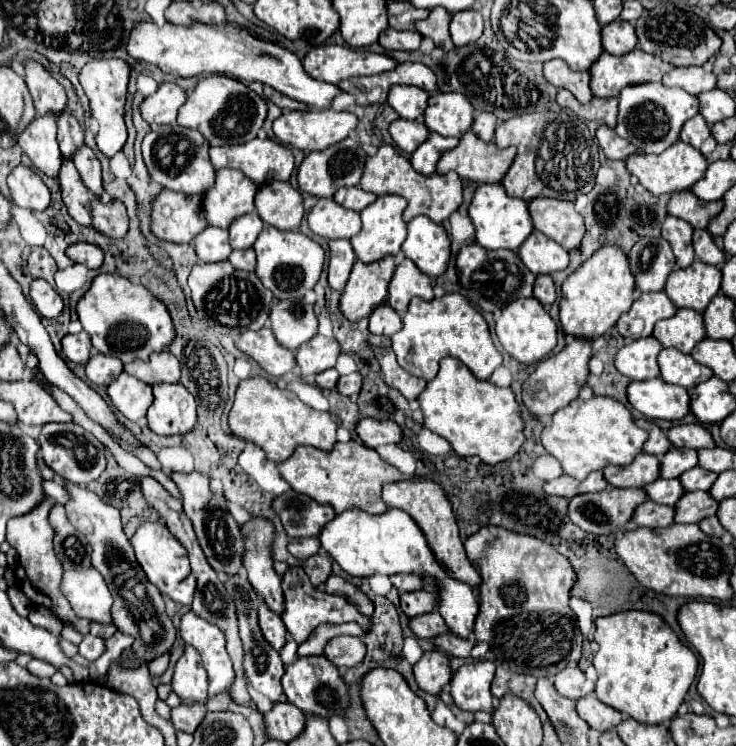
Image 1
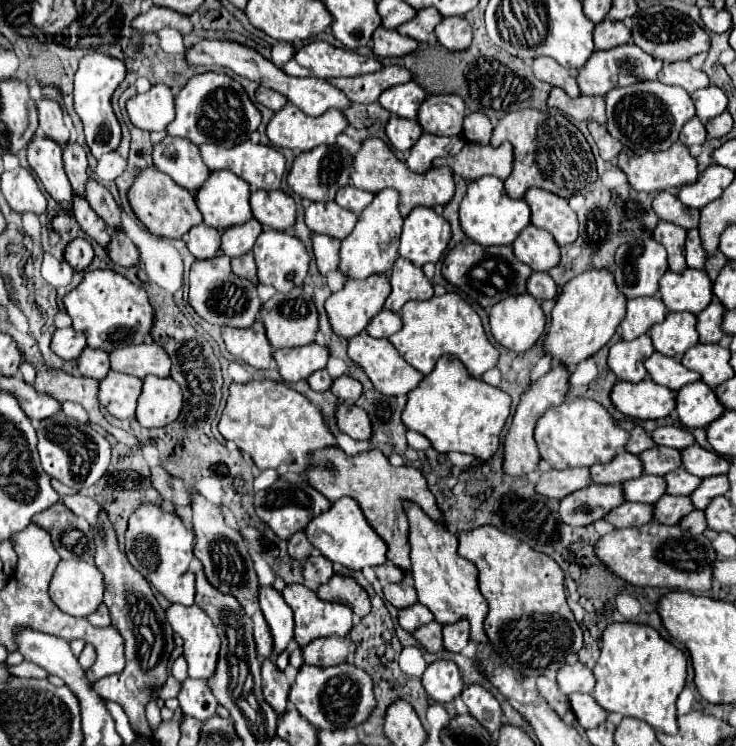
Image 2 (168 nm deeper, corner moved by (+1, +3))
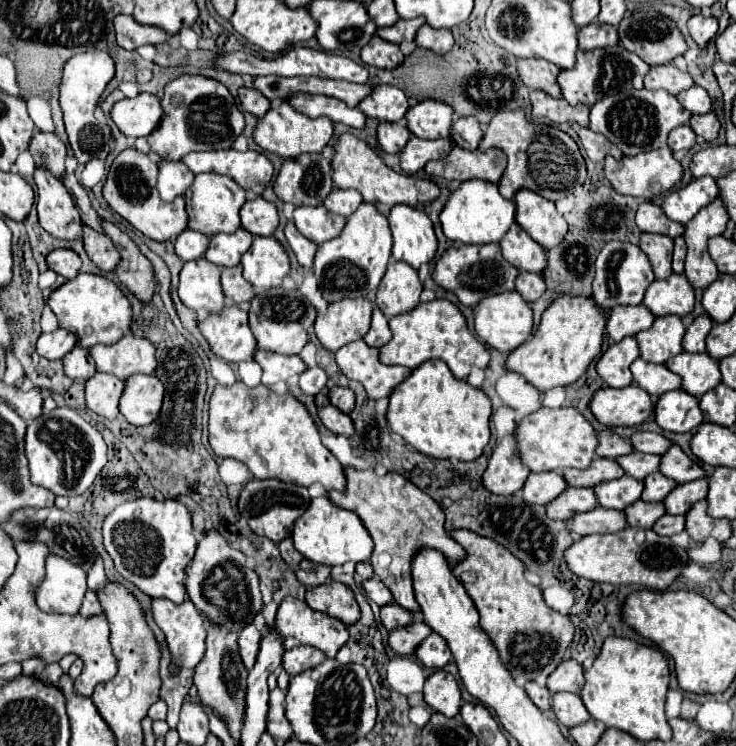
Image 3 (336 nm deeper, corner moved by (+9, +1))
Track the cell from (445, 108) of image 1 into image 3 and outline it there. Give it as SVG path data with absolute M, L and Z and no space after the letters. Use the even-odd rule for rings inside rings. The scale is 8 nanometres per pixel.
M425 99L415 107L411 107L405 119L409 131L421 139L449 137L453 123L453 109L447 103Z

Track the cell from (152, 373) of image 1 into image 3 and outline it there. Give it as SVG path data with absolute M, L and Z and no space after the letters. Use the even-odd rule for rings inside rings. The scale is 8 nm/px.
M127 333L113 345L95 345L91 357L97 363L97 371L111 373L117 379L127 379L135 373L155 373L155 347L143 337Z

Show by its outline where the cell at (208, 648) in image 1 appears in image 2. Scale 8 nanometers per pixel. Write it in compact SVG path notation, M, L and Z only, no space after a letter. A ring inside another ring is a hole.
M171 605L165 611L165 617L173 631L183 639L183 657L189 665L189 677L209 679L217 667L219 655L219 635L205 611L191 605Z

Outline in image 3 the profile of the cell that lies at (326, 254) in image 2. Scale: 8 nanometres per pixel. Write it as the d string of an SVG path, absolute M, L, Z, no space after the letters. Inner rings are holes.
M293 221L287 223L285 235L287 235L287 241L289 241L291 249L295 251L297 261L299 261L303 267L311 269L311 267L313 267L313 259L315 259L315 253L317 253L317 245L315 245L313 241L309 241L307 237L303 237L303 235L297 231L297 227L295 227Z

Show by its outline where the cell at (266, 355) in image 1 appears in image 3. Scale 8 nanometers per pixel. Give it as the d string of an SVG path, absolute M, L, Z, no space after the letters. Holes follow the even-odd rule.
M227 307L225 313L199 321L199 329L217 357L229 363L253 361L255 335L249 329L247 313L241 309Z

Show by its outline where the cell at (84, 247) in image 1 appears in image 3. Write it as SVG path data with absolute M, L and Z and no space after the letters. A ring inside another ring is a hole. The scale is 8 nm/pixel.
M55 249L53 253L49 253L47 263L55 273L63 275L65 279L73 279L81 269L81 259L71 249Z

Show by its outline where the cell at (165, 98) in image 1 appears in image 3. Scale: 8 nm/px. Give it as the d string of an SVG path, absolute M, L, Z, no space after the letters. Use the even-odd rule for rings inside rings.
M139 93L133 99L121 99L111 109L113 123L127 137L147 137L161 121L163 109L151 93Z

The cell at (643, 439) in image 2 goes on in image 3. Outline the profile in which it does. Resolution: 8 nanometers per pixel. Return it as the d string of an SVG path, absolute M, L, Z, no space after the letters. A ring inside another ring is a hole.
M605 429L605 431L599 433L597 455L615 459L615 457L621 457L621 455L629 455L631 451L633 451L633 445L627 439L623 439L617 433L613 433L611 429Z

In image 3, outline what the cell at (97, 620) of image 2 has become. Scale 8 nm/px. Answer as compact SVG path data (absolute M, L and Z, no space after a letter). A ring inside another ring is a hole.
M87 591L85 599L83 599L83 605L81 605L81 611L79 611L83 617L95 617L95 615L101 615L103 609L99 605L99 599L95 595L95 591Z

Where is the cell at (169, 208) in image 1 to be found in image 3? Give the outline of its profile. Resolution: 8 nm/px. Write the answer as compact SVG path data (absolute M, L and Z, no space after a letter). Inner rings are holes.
M125 149L115 157L109 167L107 181L103 187L103 197L113 211L117 211L123 219L127 219L137 231L153 241L173 241L177 233L187 229L187 211L183 197L177 197L171 203L165 203L157 191L157 163L139 153L137 149Z

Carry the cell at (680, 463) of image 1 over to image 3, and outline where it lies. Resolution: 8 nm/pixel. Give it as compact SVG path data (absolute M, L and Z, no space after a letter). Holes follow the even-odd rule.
M633 451L625 457L617 457L617 463L623 467L623 471L639 481L643 481L649 473L659 471L661 457L659 455L645 455L639 451Z

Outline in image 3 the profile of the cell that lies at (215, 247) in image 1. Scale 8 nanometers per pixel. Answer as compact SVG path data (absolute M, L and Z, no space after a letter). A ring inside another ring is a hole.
M185 229L177 239L175 239L175 253L183 259L183 261L193 261L193 259L201 259L205 255L209 247L209 237L193 231L193 229Z

